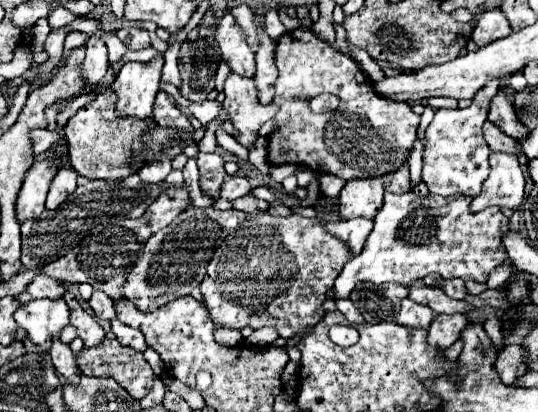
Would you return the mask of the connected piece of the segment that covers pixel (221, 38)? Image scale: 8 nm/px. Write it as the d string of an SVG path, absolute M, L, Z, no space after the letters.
M221 17L215 27L209 29L211 35L215 37L219 49L221 49L221 59L229 65L231 71L239 75L253 77L255 75L255 59L253 51L247 43L247 37L239 23L233 17Z

